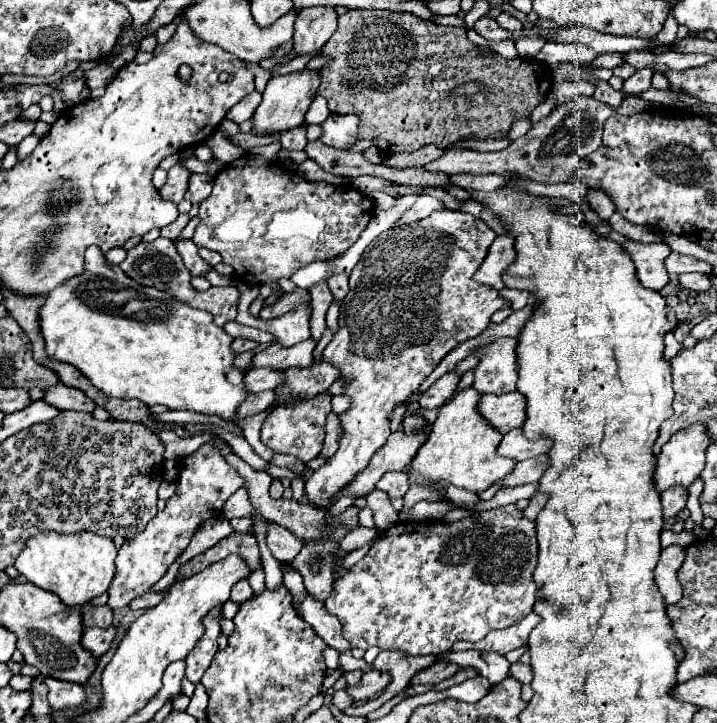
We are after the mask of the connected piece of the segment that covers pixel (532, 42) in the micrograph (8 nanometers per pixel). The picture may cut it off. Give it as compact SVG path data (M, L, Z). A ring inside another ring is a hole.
M519 38L515 42L517 52L523 58L535 58L539 54L539 50L543 48L543 44L545 44L545 40L539 40L539 38Z

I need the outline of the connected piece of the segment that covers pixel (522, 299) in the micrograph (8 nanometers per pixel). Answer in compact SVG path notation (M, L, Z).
M503 288L503 290L500 290L499 294L511 302L511 308L513 308L513 310L523 308L525 304L531 302L531 294L525 292L525 290Z

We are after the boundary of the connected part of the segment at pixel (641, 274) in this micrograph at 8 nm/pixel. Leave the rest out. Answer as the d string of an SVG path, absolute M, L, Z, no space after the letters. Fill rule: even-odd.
M625 242L623 246L631 254L631 260L637 268L637 278L645 288L661 290L669 282L669 274L665 270L663 260L671 254L671 248L665 242Z

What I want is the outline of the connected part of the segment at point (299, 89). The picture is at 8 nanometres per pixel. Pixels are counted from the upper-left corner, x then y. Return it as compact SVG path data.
M299 70L285 76L275 76L267 82L267 88L263 92L263 102L257 106L253 114L253 134L255 136L271 136L287 132L289 128L297 128L305 122L305 112L309 104L313 102L313 96L319 86L317 70Z

